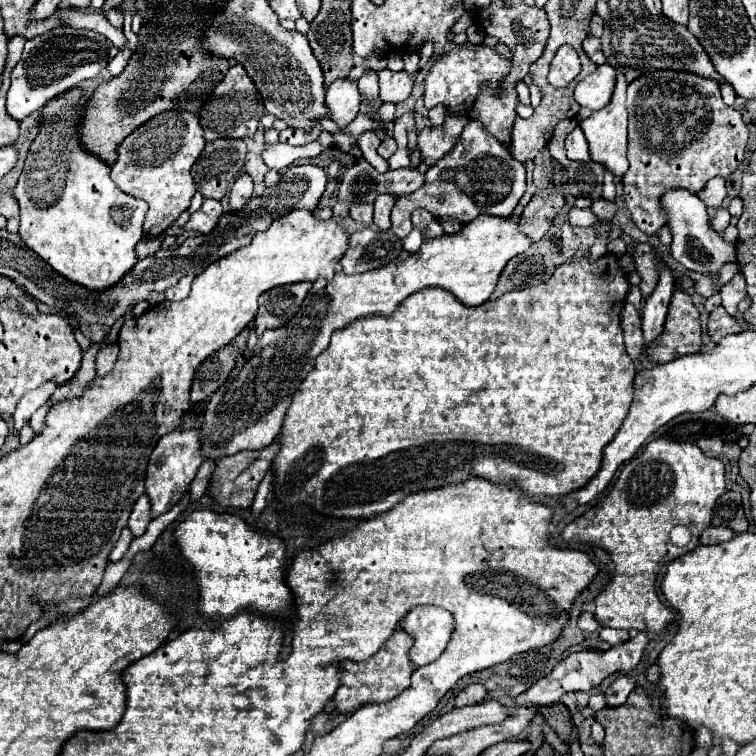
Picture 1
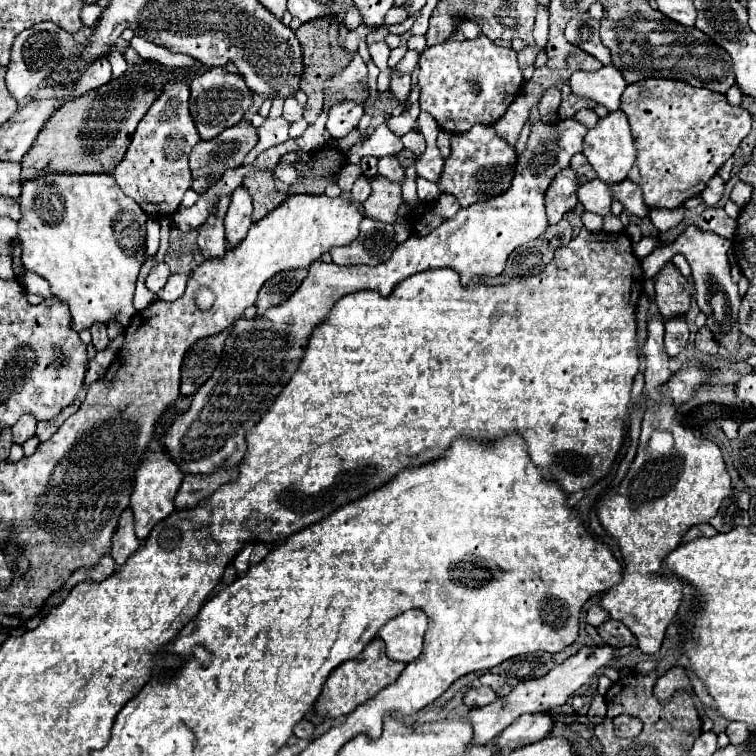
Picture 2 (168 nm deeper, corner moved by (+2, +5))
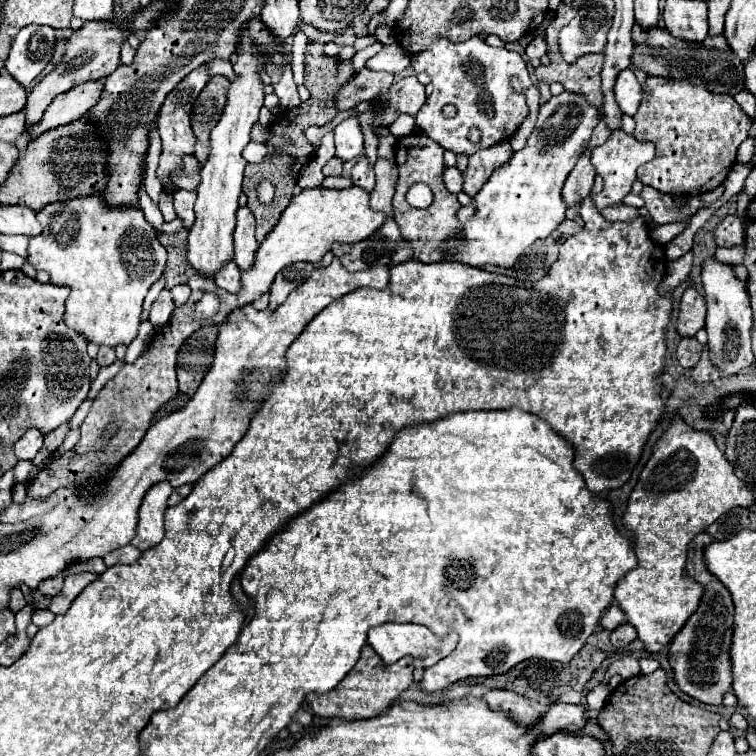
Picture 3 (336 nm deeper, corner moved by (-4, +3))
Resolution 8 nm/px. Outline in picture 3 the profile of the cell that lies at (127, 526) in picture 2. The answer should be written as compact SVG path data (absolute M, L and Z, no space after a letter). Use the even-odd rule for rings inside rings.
M125 545L125 547L121 547L121 549L115 549L115 551L107 553L107 555L103 557L103 561L105 561L107 567L111 567L111 565L119 565L119 563L125 563L125 565L127 565L127 563L135 563L139 557L141 557L141 551L139 551L137 547Z

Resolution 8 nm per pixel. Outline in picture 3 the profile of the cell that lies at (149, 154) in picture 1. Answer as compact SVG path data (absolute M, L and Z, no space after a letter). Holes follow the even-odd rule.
M205 65L197 67L195 71L189 73L189 77L185 77L185 81L181 81L177 85L177 89L173 89L173 93L167 95L165 105L161 107L161 117L157 119L157 129L159 129L161 141L163 141L163 155L161 155L161 161L159 161L159 167L157 167L157 177L161 179L163 187L169 189L169 191L175 191L173 185L169 183L169 179L167 179L169 177L169 171L181 165L181 159L183 159L185 153L193 153L195 137L193 137L193 131L191 131L189 113L191 113L193 101L197 99L197 95L201 93L201 89L207 85L207 81L209 81L209 73L207 73Z

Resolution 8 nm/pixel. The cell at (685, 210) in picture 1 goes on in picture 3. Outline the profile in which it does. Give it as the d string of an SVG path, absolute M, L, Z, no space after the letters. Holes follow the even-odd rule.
M709 257L703 265L703 287L707 299L705 331L709 335L709 343L707 343L709 359L721 371L721 377L737 375L739 371L755 363L755 355L751 351L751 335L749 335L753 325L749 293L745 289L745 283L735 277L733 267L719 263L715 257Z

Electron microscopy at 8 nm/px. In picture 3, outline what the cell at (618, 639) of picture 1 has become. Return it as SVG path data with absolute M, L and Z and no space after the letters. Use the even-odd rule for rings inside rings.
M625 623L625 625L619 625L617 629L611 631L611 643L615 649L621 649L625 645L629 645L631 641L637 639L637 631L633 629L633 625Z

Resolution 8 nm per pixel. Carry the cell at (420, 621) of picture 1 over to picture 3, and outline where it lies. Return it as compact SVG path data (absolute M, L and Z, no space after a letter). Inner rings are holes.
M383 623L379 627L369 629L369 637L367 643L381 655L381 659L385 663L395 663L405 655L413 657L415 669L423 671L431 665L435 665L437 661L441 661L443 657L447 657L455 647L457 647L457 633L449 633L445 637L437 637L431 629L423 627L423 625L413 625L413 623Z

